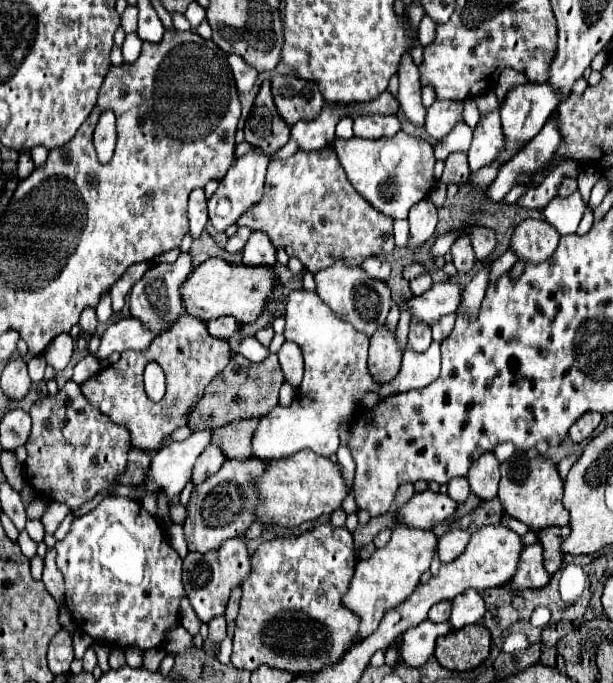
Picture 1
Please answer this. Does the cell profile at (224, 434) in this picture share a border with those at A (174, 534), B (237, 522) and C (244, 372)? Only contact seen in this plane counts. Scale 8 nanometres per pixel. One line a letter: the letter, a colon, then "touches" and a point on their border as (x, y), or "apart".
A: apart
B: touches (240, 459)
C: touches (237, 419)

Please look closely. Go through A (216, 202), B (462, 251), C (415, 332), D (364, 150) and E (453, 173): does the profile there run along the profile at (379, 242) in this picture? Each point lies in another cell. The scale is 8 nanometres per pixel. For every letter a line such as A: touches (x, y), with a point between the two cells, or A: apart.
A: touches (260, 196)
B: apart
C: apart
D: touches (354, 186)
E: apart

